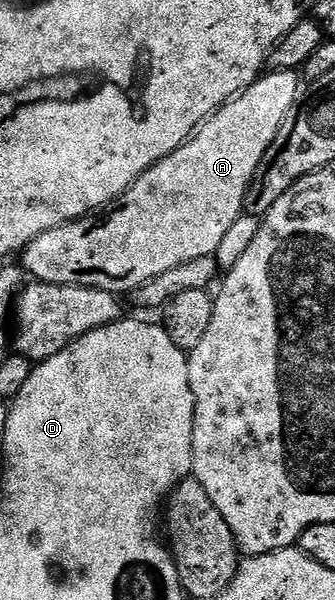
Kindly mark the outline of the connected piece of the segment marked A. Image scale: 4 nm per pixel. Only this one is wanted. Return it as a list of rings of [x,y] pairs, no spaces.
[[[268,71],[260,76],[240,96],[230,100],[224,108],[208,118],[186,144],[143,174],[121,197],[117,206],[106,213],[108,216],[104,220],[98,220],[100,217],[92,214],[47,230],[23,249],[21,267],[32,281],[41,284],[72,284],[116,294],[131,294],[145,282],[165,274],[167,270],[173,270],[173,266],[193,262],[193,258],[214,256],[225,234],[232,229],[237,218],[244,215],[247,192],[259,175],[261,165],[268,159],[267,151],[276,147],[275,139],[283,123],[285,128],[296,107],[299,84],[301,76],[298,71]]]

